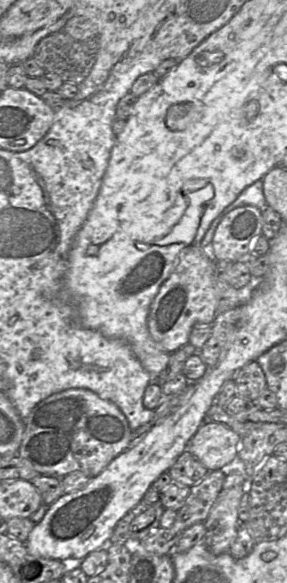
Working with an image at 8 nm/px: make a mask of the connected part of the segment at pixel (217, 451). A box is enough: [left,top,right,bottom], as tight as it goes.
[188,423,242,471]

